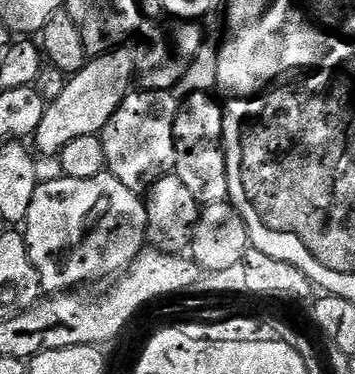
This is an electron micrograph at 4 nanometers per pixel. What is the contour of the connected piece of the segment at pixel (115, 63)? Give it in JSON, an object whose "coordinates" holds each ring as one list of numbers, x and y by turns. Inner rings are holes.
{"coordinates":[[120,45,114,51,88,58,87,64,76,75,68,78,57,101,44,106,41,125,37,125,33,136,36,147,34,150,40,156,57,157,65,149,65,145,81,137,103,132,113,113,117,113,117,109,123,104,123,98,132,90,133,80,137,75,137,55,129,48,130,46]]}

